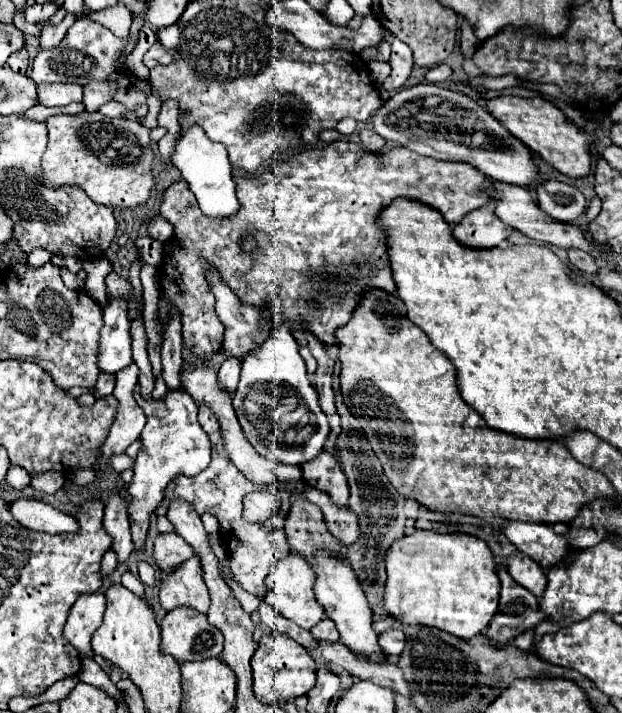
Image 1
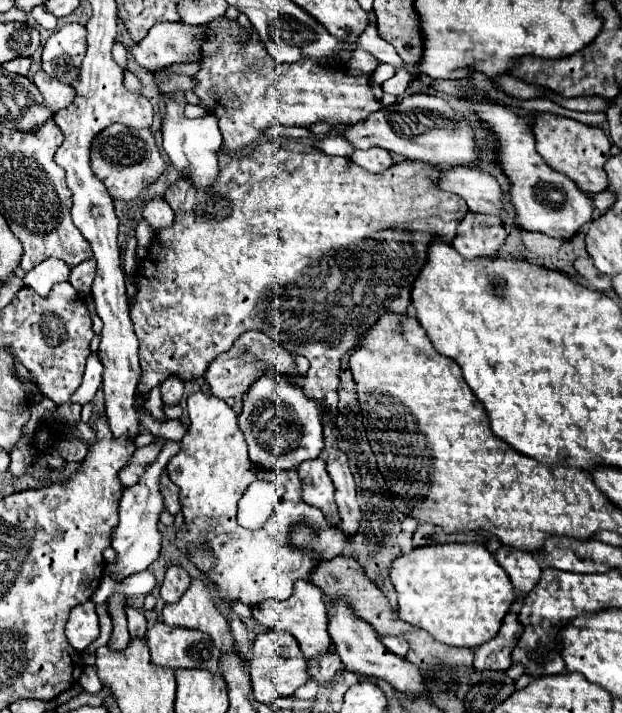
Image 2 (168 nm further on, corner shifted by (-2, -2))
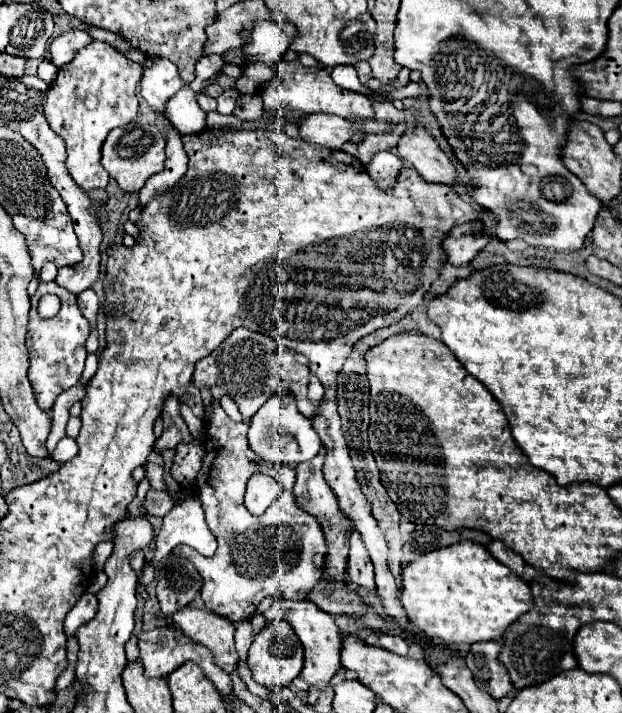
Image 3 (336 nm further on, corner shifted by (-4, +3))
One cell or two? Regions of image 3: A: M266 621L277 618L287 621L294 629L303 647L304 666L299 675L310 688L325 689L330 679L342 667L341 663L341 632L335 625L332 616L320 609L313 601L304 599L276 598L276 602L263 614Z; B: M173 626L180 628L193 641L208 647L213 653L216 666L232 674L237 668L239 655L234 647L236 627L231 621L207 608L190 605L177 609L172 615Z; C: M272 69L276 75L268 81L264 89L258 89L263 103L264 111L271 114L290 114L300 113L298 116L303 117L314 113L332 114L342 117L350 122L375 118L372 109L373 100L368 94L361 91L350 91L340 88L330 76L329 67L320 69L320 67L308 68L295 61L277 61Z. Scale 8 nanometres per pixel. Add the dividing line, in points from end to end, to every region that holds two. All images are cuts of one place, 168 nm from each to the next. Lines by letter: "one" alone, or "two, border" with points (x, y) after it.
A: one
B: one
C: one

